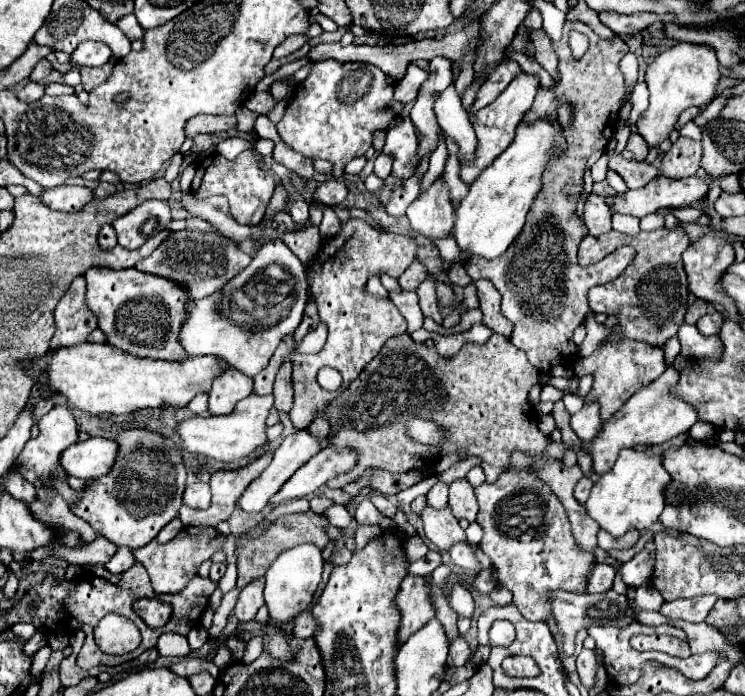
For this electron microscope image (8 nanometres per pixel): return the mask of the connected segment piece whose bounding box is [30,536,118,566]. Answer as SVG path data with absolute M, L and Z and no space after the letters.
M98 536L94 542L86 544L80 550L74 550L74 548L66 546L37 548L31 553L30 561L34 562L47 556L54 556L66 560L70 564L78 564L78 566L84 566L84 564L106 564L116 554L116 550L118 550L118 546L114 542L110 542L104 536Z

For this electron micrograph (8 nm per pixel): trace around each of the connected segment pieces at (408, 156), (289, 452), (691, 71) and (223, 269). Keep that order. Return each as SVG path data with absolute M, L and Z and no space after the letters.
M402 118L402 122L386 132L386 144L382 148L384 154L392 156L394 176L410 178L416 170L416 132L408 118Z
M298 430L298 432L294 432L292 436L286 436L284 442L282 442L282 444L278 446L278 450L274 452L270 466L260 474L260 478L252 480L252 484L244 490L244 494L242 494L240 500L238 500L238 508L244 510L244 512L260 512L260 510L264 510L264 508L268 506L270 498L278 492L278 488L280 488L300 466L304 466L304 464L306 464L314 454L318 454L318 452L320 452L320 442L318 442L314 436L310 436L308 430Z
M680 42L654 58L654 62L648 64L644 82L648 86L650 98L648 108L644 110L642 118L638 118L636 128L642 140L648 144L648 148L660 146L670 132L674 130L680 112L684 112L690 106L704 106L710 100L716 98L716 84L720 80L720 64L716 60L716 54L708 46L700 44L686 44Z
M180 230L180 232L170 232L168 238L152 252L152 256L138 262L134 268L144 274L172 278L176 280L176 284L182 284L186 288L190 298L204 298L220 290L248 264L250 264L250 256L238 250L238 246L232 240L224 236L214 236L212 232Z

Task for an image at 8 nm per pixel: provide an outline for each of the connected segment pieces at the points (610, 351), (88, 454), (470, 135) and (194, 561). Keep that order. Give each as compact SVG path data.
M612 340L612 342L606 342L596 352L592 352L590 356L580 358L578 364L574 366L574 372L578 376L584 376L584 374L594 376L594 386L588 392L586 402L596 400L600 404L602 420L608 420L610 416L614 416L614 412L618 412L618 408L622 404L626 404L626 400L632 394L636 394L636 390L648 386L664 370L666 370L664 350L656 348L652 344L638 342L638 340Z
M88 438L84 442L72 444L60 456L60 466L66 474L82 480L92 480L104 476L114 464L118 444L108 438Z
M450 84L436 98L434 112L436 112L440 128L448 136L452 136L456 140L456 144L460 146L460 156L462 158L472 156L474 148L476 148L476 134L474 134L474 128L470 124L468 112L464 112L464 108L460 104L460 96L458 96L454 84Z
M188 526L182 528L180 534L176 538L172 538L166 544L158 544L156 540L152 540L152 544L146 544L144 548L136 548L134 558L138 562L142 562L150 574L152 580L152 588L154 592L166 594L166 592L180 592L192 576L196 576L198 566L206 560L212 558L214 552L220 552L222 546L226 542L226 536L218 534L216 528L202 528L202 526Z

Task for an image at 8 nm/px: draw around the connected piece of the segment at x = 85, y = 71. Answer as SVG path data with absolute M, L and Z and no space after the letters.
M106 62L104 66L98 66L98 68L86 68L86 66L80 66L82 88L84 88L86 92L90 92L92 88L96 88L96 86L102 84L104 80L108 80L108 76L112 74L112 68L114 68L112 62Z

